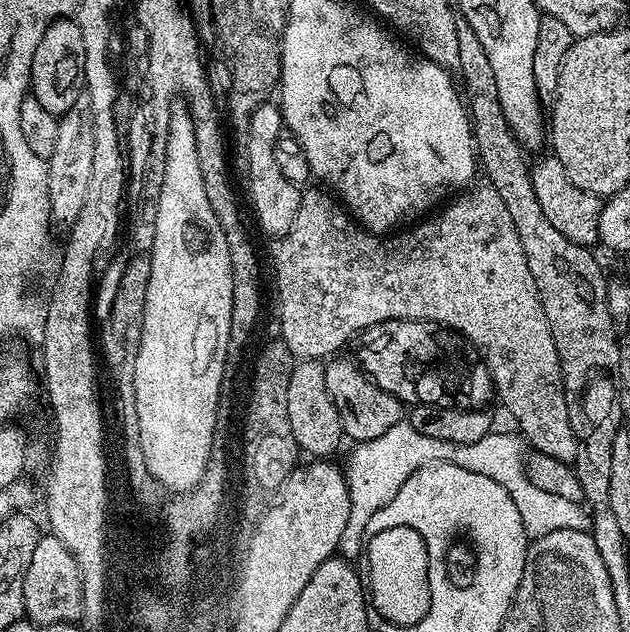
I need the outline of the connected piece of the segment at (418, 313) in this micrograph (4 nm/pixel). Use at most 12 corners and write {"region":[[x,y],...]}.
{"region":[[494,188],[412,230],[300,193],[279,330],[327,360],[394,318],[479,349],[538,453],[574,463],[561,360]]}

